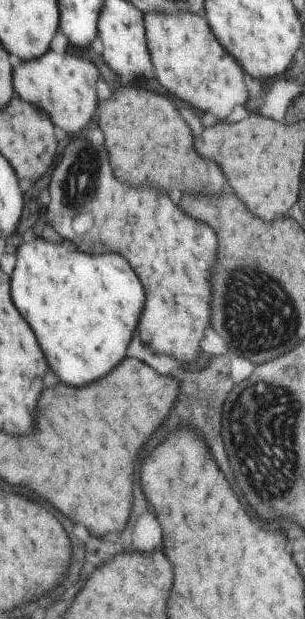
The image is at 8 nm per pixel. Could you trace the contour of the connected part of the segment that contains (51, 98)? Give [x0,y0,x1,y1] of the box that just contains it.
[16,51,102,135]

